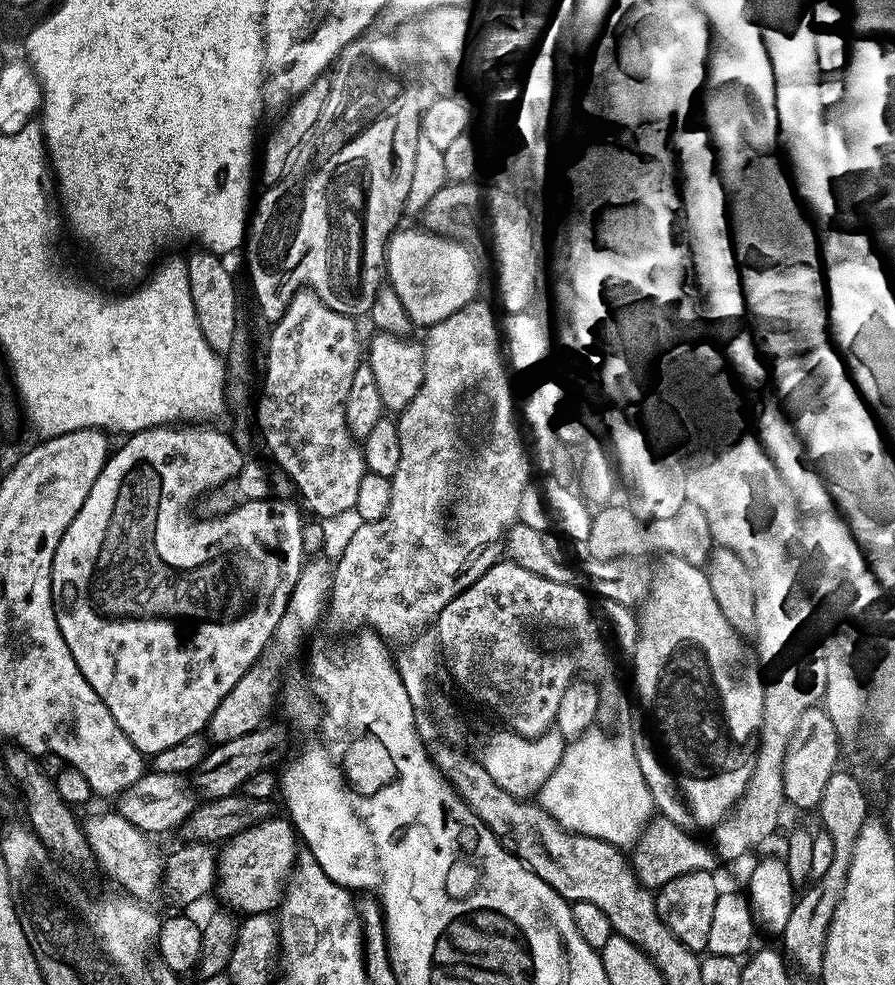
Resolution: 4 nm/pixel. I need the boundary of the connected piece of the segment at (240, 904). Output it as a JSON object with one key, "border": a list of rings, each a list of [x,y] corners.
{"border":[[[287,818],[264,820],[231,836],[218,852],[218,888],[225,892],[225,905],[240,914],[271,913],[283,897],[297,855],[296,829]]]}

